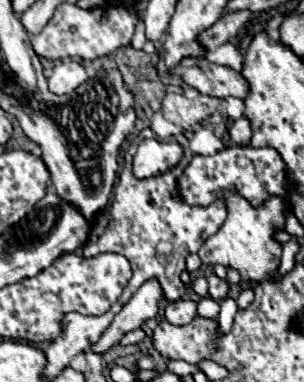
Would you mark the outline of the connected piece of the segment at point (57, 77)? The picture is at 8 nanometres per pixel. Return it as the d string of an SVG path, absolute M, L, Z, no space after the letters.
M62 61L48 77L48 87L56 95L66 95L72 93L84 81L88 81L88 73L78 61Z

